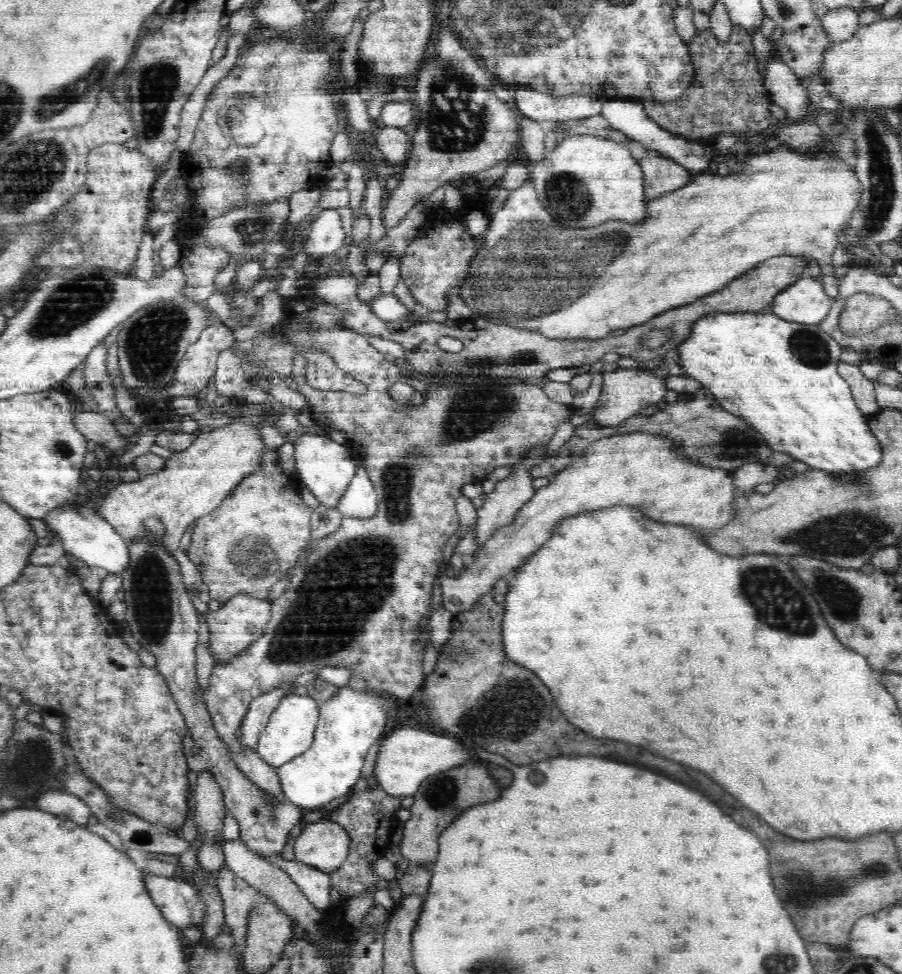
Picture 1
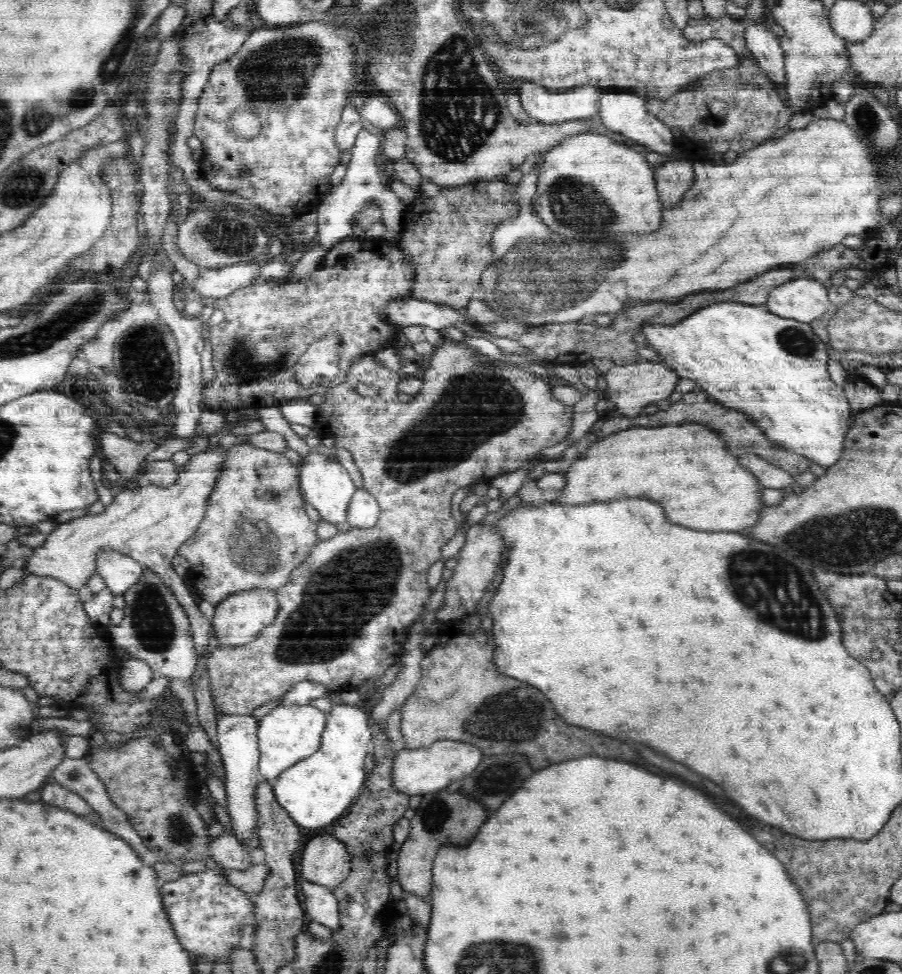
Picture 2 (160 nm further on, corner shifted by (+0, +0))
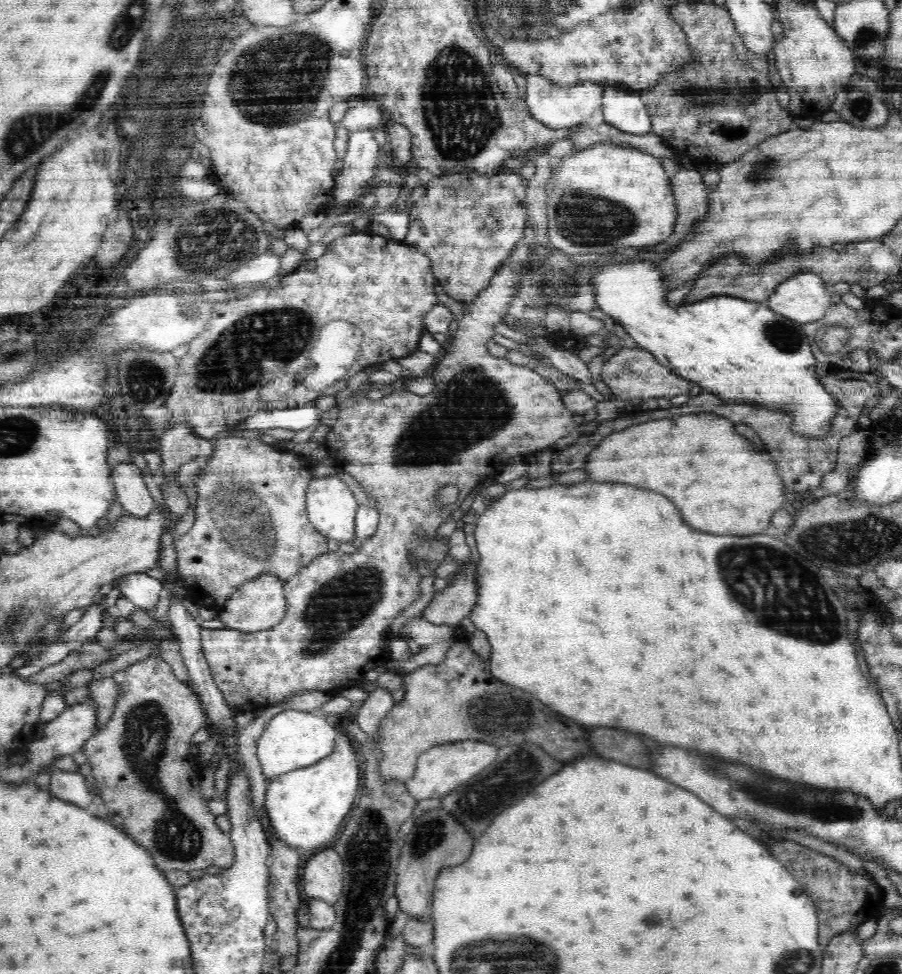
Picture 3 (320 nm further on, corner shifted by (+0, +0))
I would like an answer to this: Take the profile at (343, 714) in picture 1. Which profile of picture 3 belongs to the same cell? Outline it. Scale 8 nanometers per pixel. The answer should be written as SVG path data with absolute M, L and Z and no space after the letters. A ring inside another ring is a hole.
M346 734L335 742L330 756L323 757L316 764L306 768L296 768L277 776L268 782L264 812L270 825L276 829L278 837L301 853L317 851L318 848L331 846L342 820L350 814L354 800L360 794L360 774L358 758L354 756L352 742Z

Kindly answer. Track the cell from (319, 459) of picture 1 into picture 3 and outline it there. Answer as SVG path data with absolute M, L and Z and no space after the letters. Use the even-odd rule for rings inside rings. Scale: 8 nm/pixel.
M316 478L310 480L306 492L307 516L310 524L327 539L338 544L353 544L355 536L355 515L359 508L346 484L338 478Z

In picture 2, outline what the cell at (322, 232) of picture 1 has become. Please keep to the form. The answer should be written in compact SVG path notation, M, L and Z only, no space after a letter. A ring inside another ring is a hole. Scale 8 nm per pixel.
M362 129L358 133L352 148L349 150L349 163L347 171L342 181L338 185L332 186L327 195L322 198L322 204L317 208L317 234L319 244L328 252L330 248L337 247L346 239L352 237L352 225L354 218L360 210L369 203L376 203L382 216L380 221L385 224L384 239L390 241L394 246L399 246L400 232L402 232L401 220L408 206L402 202L394 191L388 190L382 185L376 156L380 152L382 137L370 133L367 129Z

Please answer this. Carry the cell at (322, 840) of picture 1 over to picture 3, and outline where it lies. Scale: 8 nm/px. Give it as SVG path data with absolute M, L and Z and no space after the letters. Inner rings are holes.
M326 850L309 858L304 870L304 894L334 904L343 892L345 865L335 850Z

